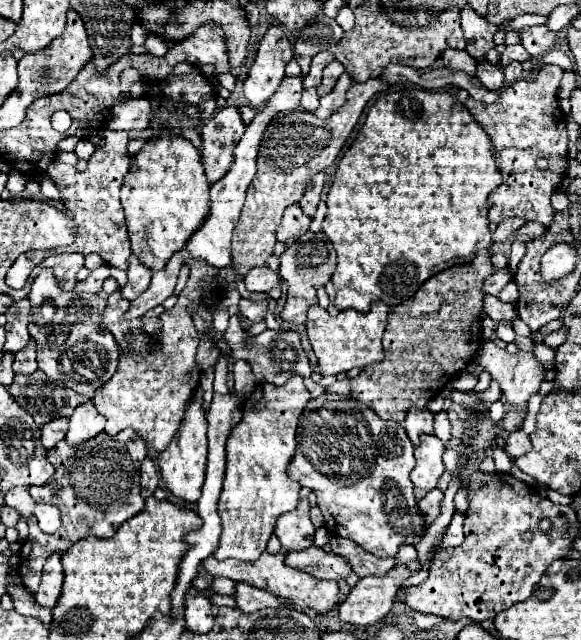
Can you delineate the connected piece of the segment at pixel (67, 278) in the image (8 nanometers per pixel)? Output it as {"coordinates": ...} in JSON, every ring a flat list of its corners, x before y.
{"coordinates":[[56,254,52,258,46,258,42,264,38,264,34,268,32,278,36,278,42,268,52,268,58,286,68,292,68,290,74,290,74,286,76,286,74,276,82,266,84,266,84,256,82,254]]}

